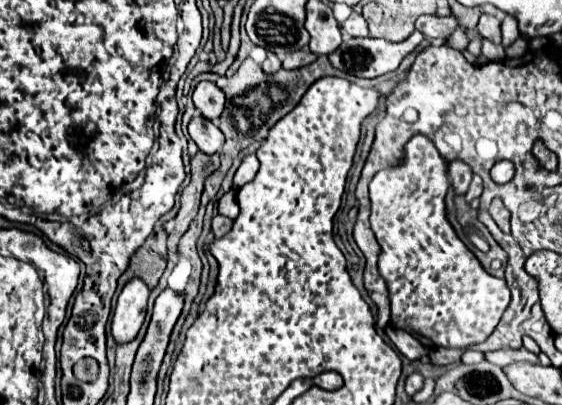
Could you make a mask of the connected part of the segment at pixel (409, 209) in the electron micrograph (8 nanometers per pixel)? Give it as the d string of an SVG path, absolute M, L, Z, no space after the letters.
M418 134L406 142L402 156L404 158L396 166L380 170L369 184L369 221L381 248L378 269L392 300L394 326L410 332L424 346L432 348L468 348L484 342L510 304L506 280L490 276L450 226L444 196L452 186L452 180L448 174L448 162L436 150L434 142Z

